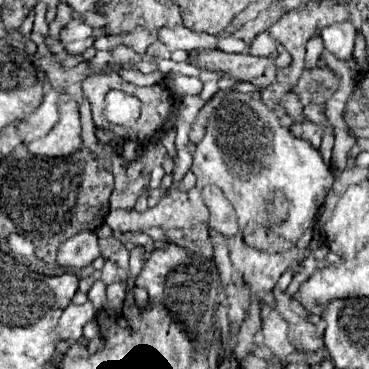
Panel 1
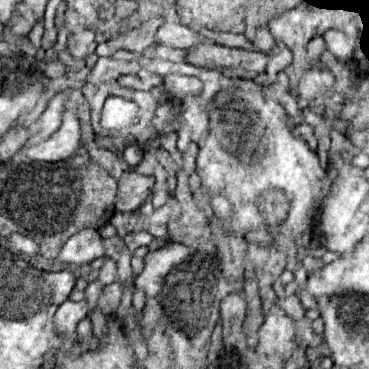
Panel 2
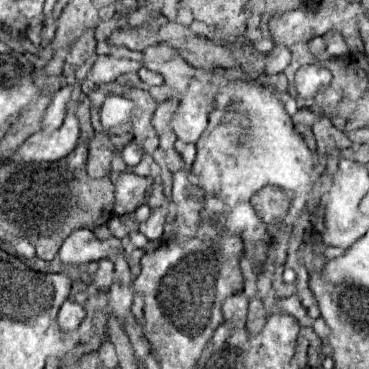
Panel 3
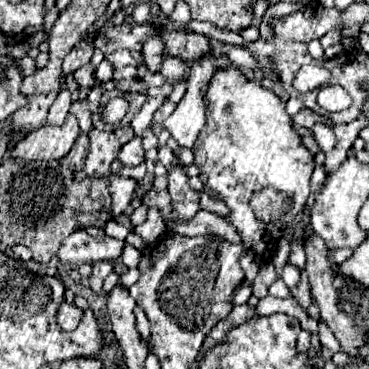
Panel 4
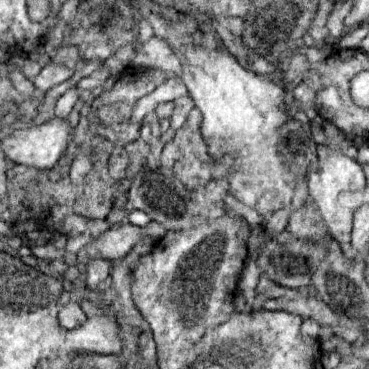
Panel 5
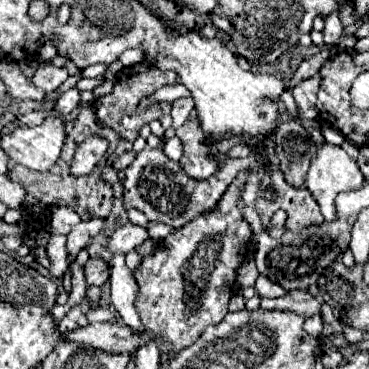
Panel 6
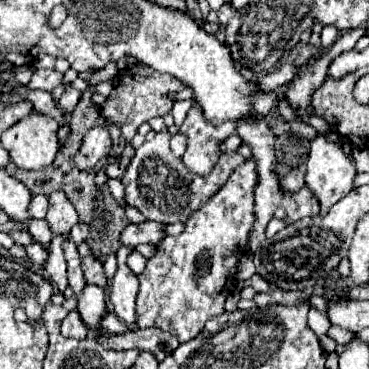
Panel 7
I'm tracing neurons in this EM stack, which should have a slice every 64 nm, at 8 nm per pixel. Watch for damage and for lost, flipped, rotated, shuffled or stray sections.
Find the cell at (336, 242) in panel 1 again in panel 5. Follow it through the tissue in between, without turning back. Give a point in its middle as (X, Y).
(336, 173)

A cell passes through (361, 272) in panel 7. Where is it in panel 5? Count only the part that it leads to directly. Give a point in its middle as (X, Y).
(367, 217)

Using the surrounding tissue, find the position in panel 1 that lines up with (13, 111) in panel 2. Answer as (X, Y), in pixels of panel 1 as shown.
(10, 104)

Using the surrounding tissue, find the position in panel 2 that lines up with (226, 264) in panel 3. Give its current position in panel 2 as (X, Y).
(229, 264)

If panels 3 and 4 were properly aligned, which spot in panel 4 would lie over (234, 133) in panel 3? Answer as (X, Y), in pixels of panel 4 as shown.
(232, 135)

